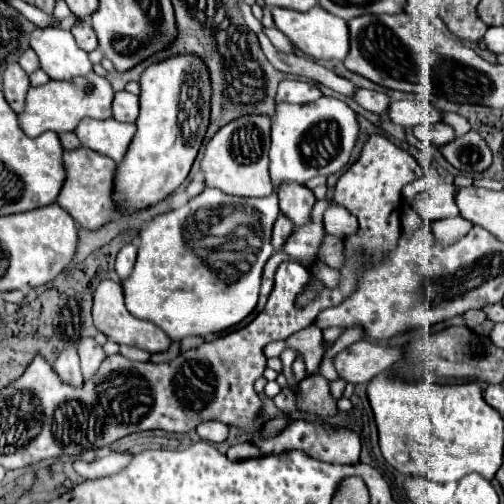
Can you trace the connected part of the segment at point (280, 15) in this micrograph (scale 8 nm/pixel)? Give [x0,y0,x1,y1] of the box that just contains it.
[272,5,350,61]

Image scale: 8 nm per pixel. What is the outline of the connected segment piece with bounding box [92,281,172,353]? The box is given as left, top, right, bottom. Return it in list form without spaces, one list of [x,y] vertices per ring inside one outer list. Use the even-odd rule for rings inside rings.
[[[102,281],[98,285],[98,289],[94,291],[94,325],[100,333],[104,333],[110,341],[118,343],[118,345],[130,345],[130,347],[138,347],[142,351],[148,353],[162,353],[170,347],[170,339],[168,335],[164,335],[164,331],[160,331],[160,327],[148,323],[148,321],[140,321],[134,315],[128,313],[126,305],[124,305],[124,297],[122,297],[122,285],[116,281]]]

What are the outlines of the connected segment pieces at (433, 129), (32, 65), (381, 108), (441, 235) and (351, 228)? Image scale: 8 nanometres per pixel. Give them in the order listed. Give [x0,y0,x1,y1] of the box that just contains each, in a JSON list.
[[428,123,456,147],[20,49,40,73],[354,89,390,113],[430,217,472,245],[324,205,358,241]]

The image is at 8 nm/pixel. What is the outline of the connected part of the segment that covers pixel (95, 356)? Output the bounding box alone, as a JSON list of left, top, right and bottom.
[78,337,104,381]

